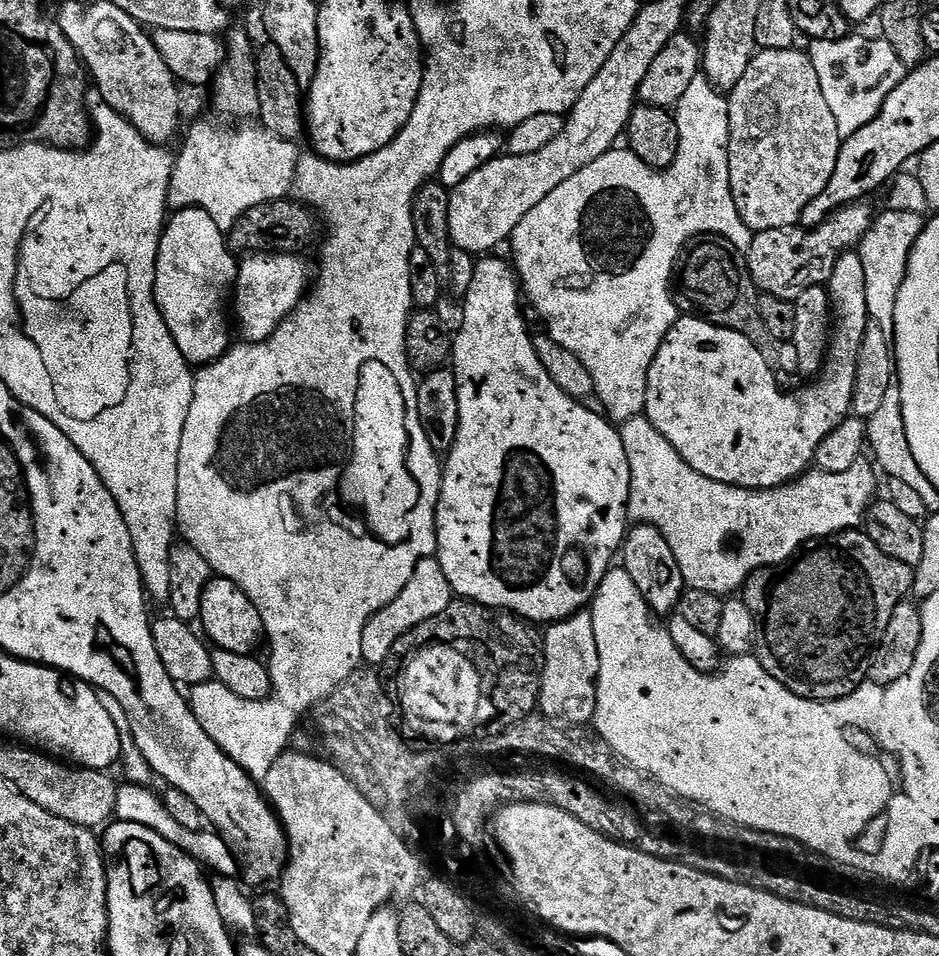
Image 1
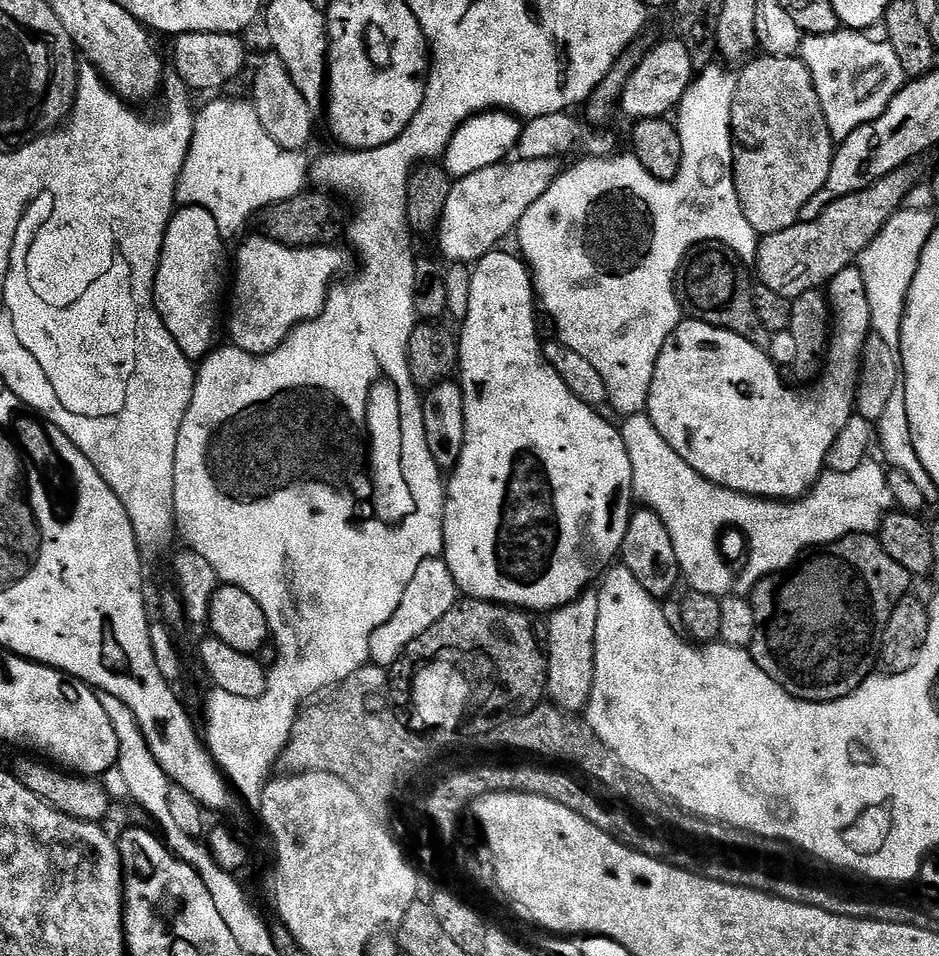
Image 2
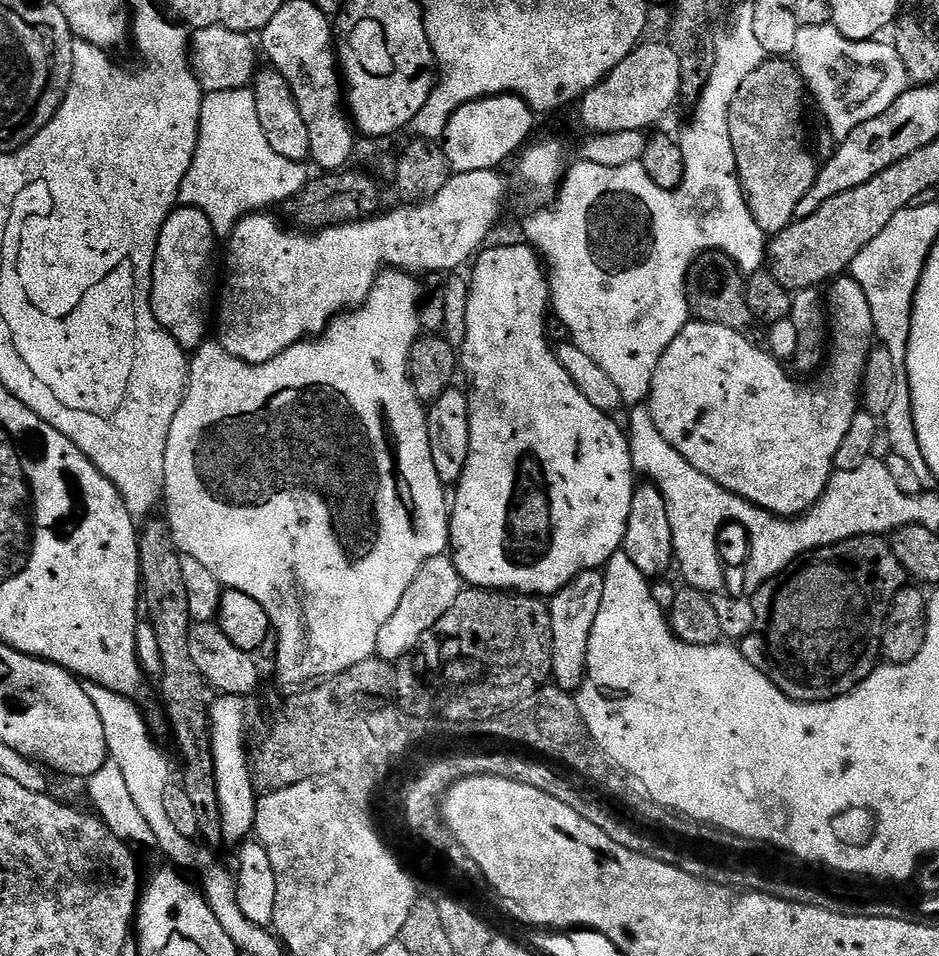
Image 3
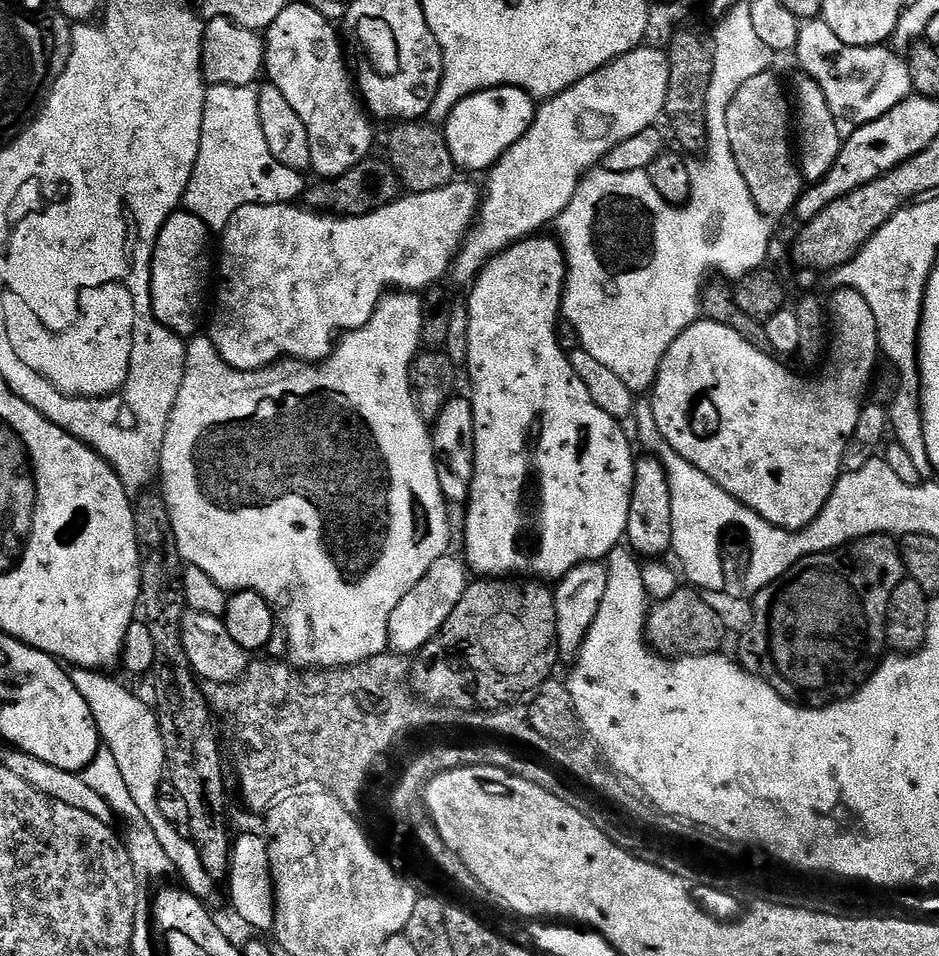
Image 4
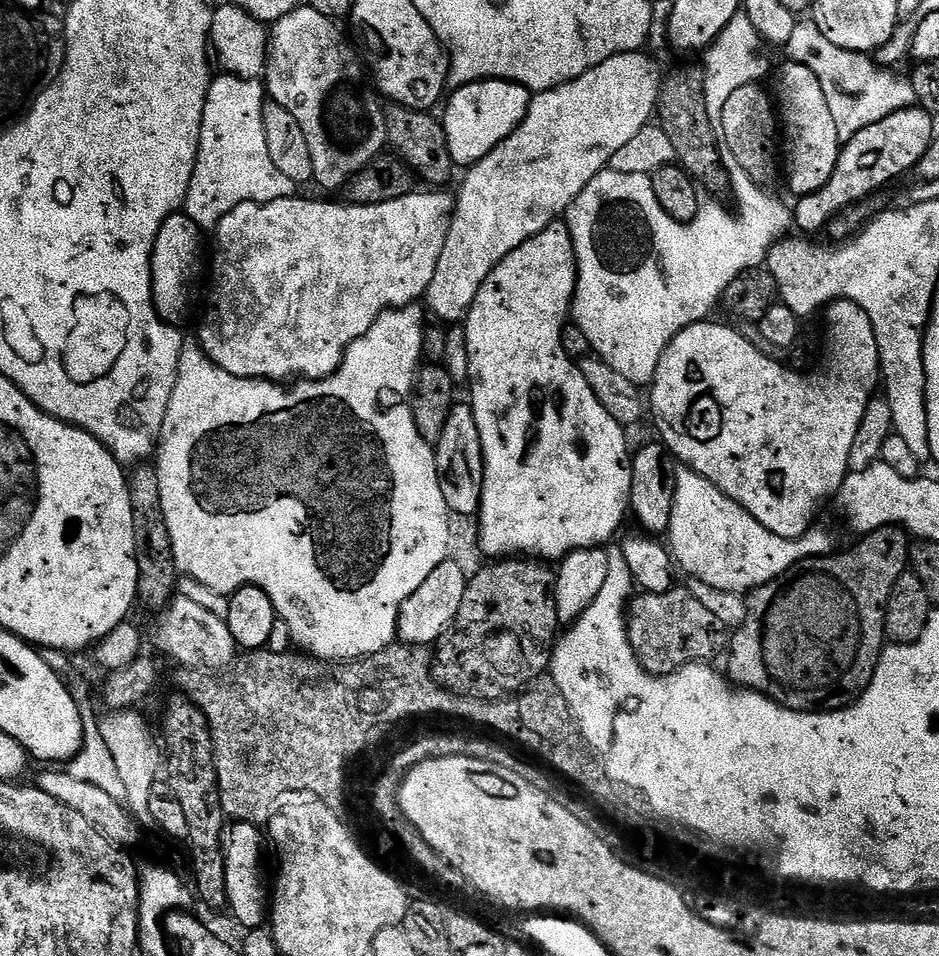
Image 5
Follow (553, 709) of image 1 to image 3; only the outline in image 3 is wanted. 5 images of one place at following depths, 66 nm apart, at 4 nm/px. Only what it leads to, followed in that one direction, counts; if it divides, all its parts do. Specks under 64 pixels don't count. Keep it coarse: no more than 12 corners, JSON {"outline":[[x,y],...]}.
{"outline":[[604,573],[551,597],[555,687],[580,691]]}

